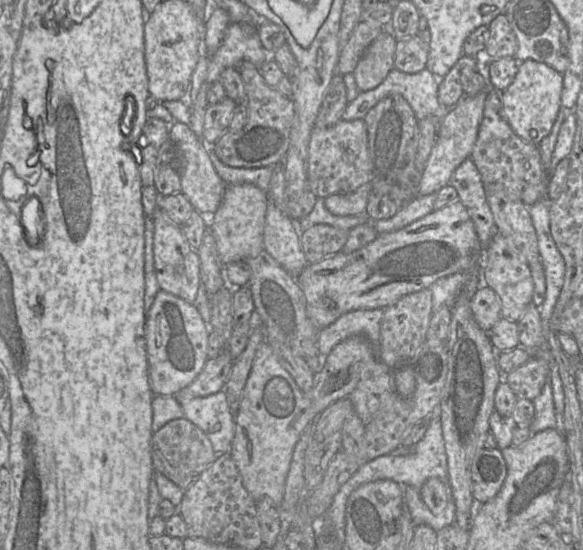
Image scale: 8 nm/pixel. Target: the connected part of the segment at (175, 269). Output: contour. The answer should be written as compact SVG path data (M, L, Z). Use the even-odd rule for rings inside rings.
M157 212L153 215L154 223L154 265L160 289L178 296L189 303L195 301L200 286L200 259L187 242L180 225L176 225L168 218Z

